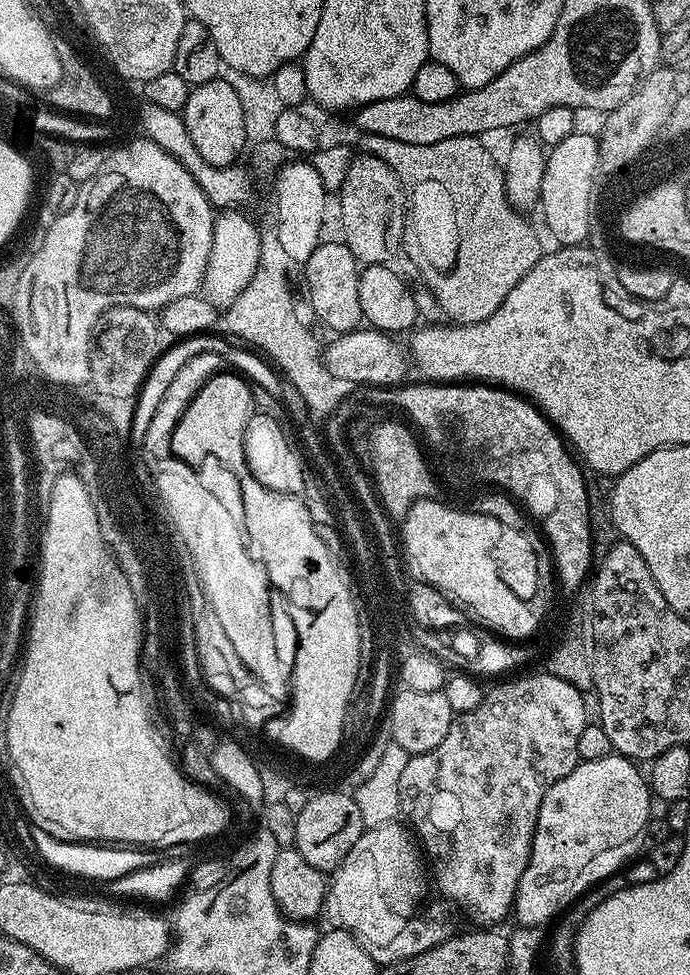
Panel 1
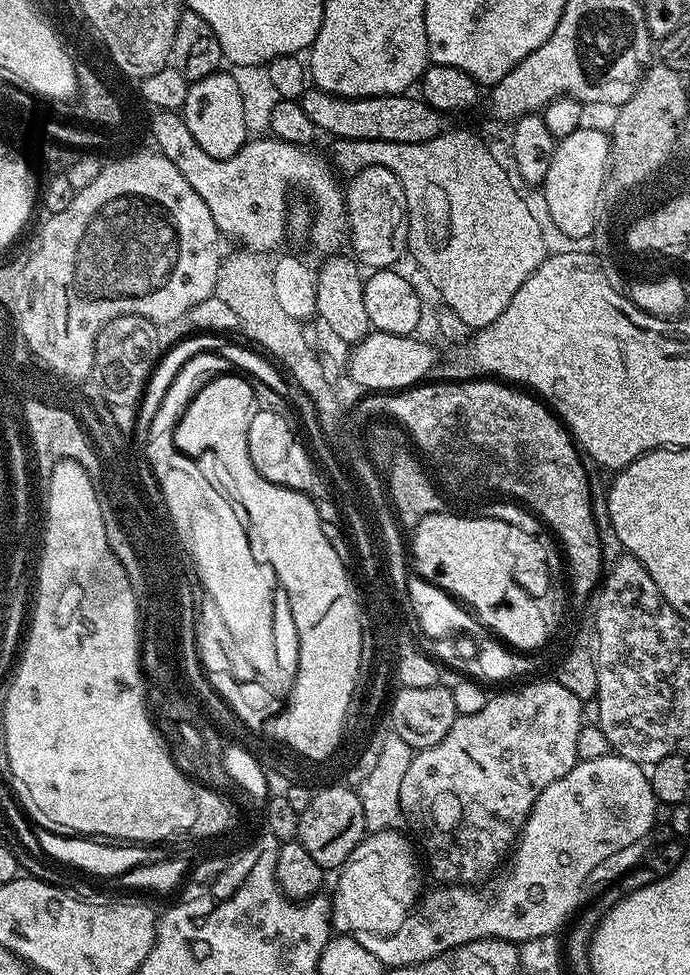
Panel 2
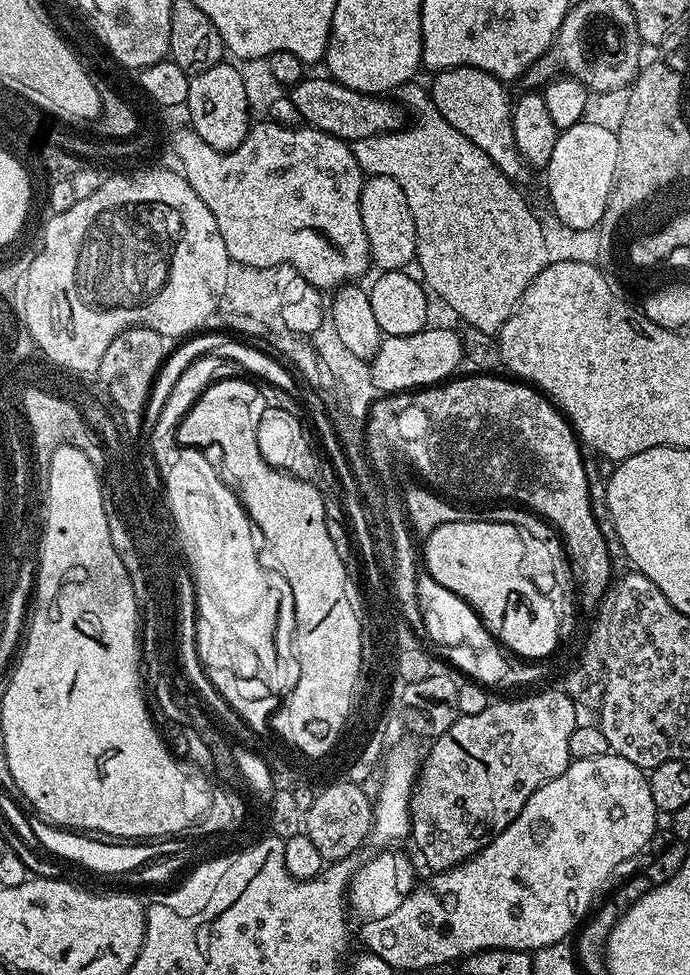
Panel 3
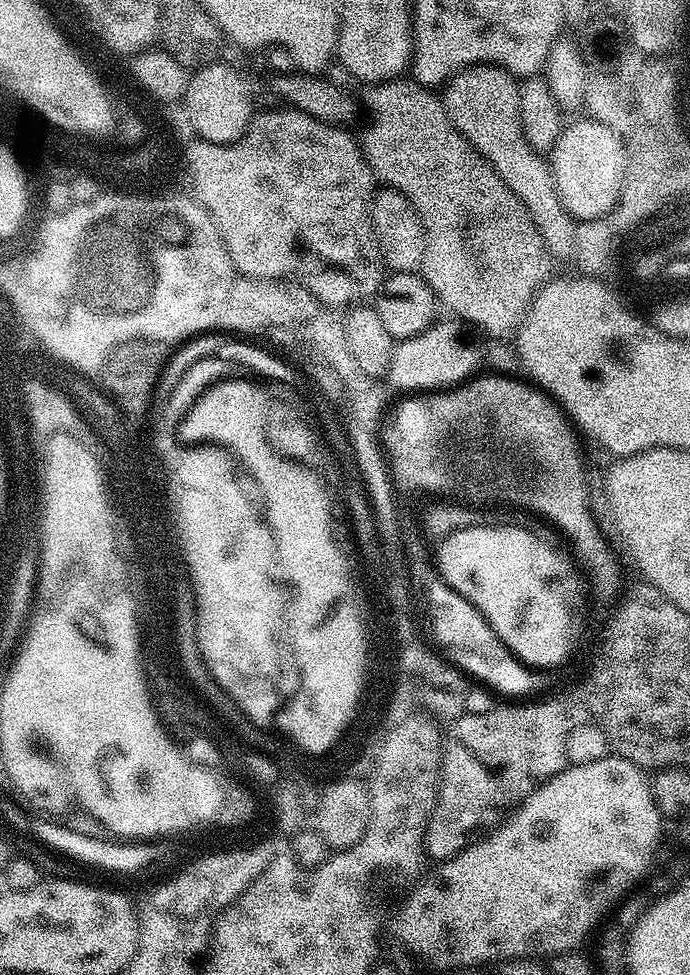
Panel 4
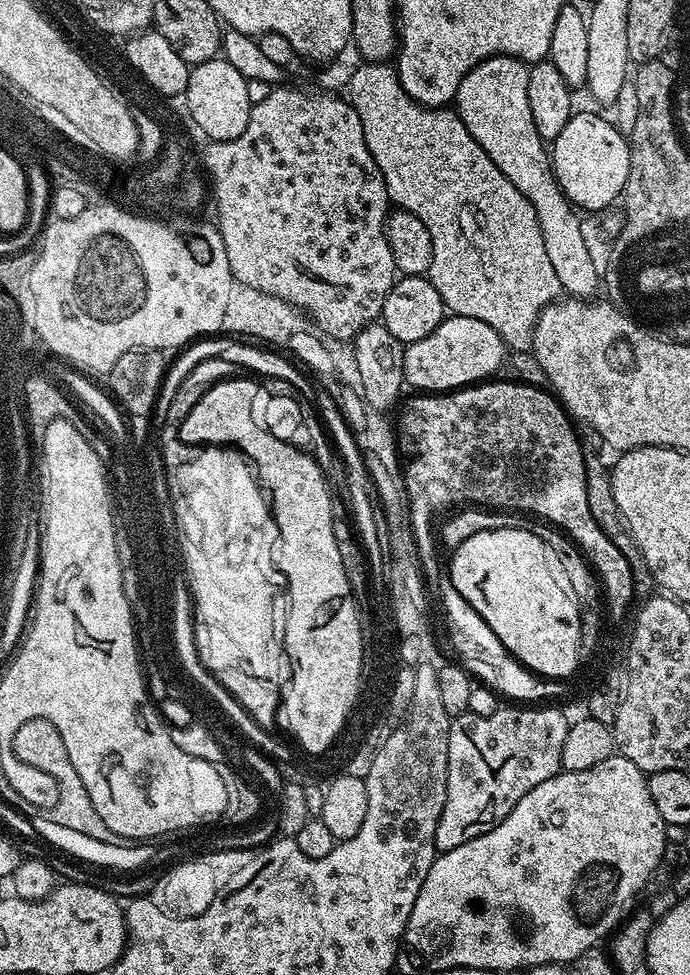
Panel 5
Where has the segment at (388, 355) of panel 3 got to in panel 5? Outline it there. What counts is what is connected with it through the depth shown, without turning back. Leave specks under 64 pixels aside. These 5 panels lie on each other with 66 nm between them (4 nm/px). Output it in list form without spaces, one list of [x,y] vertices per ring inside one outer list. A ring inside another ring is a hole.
[[[449,315],[426,338],[405,347],[403,356],[403,372],[405,383],[417,391],[442,394],[455,391],[457,388],[467,387],[497,375],[505,358],[508,358],[508,347],[503,338],[492,326],[481,322],[478,318]]]

